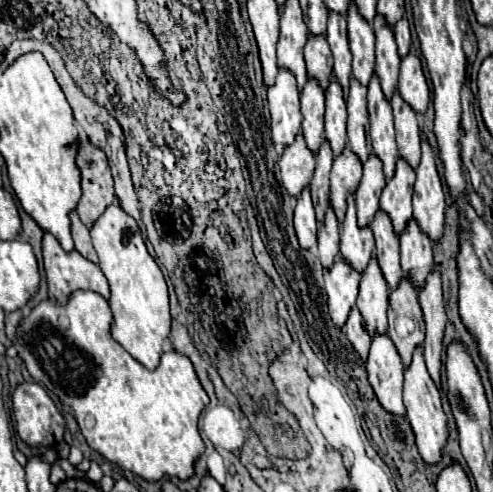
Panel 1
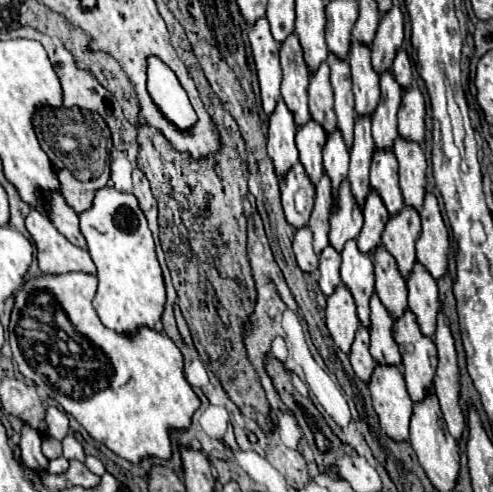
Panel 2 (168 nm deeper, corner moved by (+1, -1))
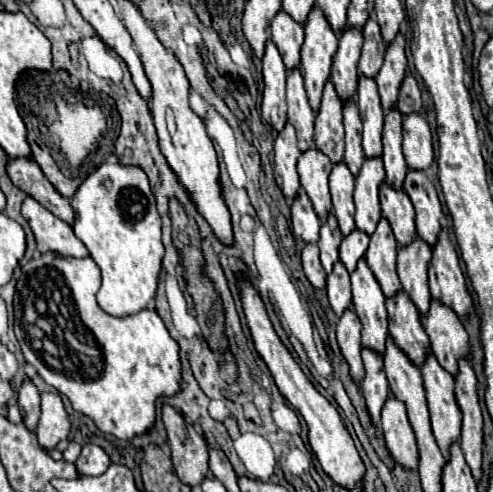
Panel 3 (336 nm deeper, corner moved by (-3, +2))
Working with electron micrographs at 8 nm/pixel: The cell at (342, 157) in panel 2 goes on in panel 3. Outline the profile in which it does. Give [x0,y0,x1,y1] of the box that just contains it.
[329,163,355,237]

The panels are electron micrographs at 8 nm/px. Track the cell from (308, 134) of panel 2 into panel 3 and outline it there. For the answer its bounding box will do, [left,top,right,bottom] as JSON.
[297,149,333,223]

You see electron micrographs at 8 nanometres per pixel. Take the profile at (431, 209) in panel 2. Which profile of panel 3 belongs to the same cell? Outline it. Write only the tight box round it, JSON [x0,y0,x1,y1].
[429,229,475,319]

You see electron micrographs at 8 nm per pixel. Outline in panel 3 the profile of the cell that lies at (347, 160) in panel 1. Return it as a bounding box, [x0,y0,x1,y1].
[339,229,369,273]

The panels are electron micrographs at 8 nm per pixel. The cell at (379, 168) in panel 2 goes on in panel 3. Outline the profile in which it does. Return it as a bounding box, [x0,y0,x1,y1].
[381,185,417,247]

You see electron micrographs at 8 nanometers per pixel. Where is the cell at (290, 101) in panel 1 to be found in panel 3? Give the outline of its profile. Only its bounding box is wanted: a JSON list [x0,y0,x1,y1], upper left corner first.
[275,123,299,199]

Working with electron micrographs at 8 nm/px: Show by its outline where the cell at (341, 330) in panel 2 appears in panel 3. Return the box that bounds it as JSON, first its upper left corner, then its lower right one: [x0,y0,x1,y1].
[337,309,365,385]

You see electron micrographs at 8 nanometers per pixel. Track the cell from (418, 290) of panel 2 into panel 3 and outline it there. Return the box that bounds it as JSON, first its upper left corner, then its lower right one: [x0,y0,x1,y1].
[421,301,471,377]

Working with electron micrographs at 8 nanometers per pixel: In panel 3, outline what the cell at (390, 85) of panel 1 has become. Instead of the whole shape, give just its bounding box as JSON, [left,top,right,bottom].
[383,109,407,191]

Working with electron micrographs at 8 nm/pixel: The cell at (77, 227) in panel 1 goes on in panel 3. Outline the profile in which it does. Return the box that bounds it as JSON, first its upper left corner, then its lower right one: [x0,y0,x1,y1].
[7,157,73,225]

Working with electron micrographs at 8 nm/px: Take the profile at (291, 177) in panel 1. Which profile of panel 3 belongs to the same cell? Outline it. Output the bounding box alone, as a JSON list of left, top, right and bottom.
[291,191,319,243]

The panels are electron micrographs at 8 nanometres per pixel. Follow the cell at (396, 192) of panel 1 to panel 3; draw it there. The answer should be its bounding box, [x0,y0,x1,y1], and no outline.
[397,239,431,315]

